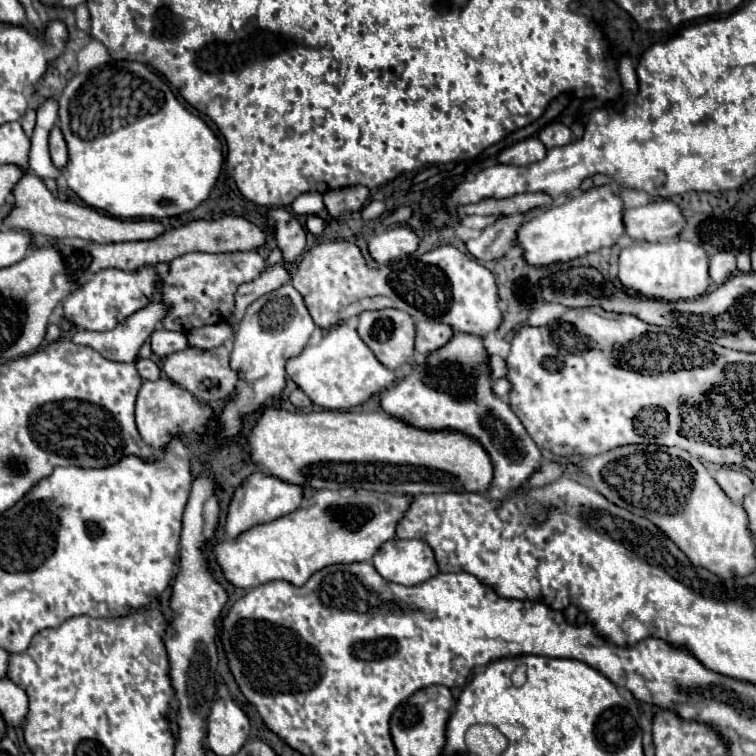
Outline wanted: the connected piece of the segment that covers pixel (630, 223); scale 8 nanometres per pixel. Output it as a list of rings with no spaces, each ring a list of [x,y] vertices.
[[[669,199],[651,201],[643,207],[625,209],[625,233],[637,241],[667,241],[679,237],[687,219]]]

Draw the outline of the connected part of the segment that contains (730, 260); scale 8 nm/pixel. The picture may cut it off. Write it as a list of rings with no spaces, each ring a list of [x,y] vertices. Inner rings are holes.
[[[721,251],[721,253],[717,253],[717,255],[711,257],[709,275],[715,281],[715,285],[721,285],[723,281],[727,281],[733,273],[737,273],[735,255],[727,255],[725,251]]]

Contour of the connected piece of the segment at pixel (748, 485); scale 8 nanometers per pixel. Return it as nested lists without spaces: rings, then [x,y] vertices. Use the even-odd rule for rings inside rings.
[[[719,467],[713,477],[719,483],[719,487],[725,491],[725,495],[737,503],[753,489],[753,481],[745,473],[733,467]]]

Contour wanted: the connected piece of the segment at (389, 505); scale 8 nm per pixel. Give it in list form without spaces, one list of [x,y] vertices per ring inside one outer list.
[[[351,487],[339,489],[339,491],[329,491],[321,489],[309,499],[307,507],[299,507],[297,511],[275,519],[271,523],[255,525],[247,531],[243,531],[235,539],[225,539],[217,541],[213,545],[213,555],[223,571],[223,577],[241,589],[253,589],[259,583],[269,583],[269,581],[287,581],[295,587],[301,587],[315,571],[335,565],[335,563],[359,563],[359,561],[369,561],[375,551],[389,539],[395,537],[395,527],[403,513],[409,507],[411,497],[409,495],[375,495],[371,501],[369,491],[355,491]]]

